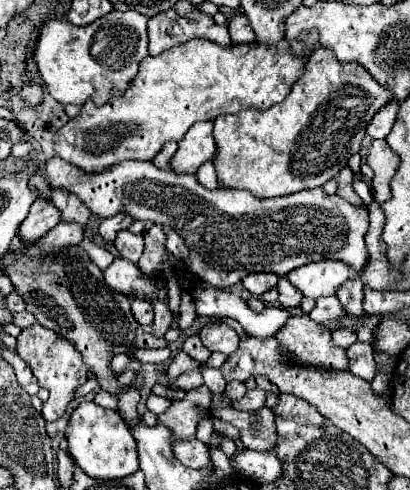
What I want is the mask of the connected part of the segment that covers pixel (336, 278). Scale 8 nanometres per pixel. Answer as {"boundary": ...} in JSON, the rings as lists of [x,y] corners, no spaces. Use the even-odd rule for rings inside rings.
{"boundary":[[[336,260],[310,262],[288,274],[288,280],[308,298],[334,296],[336,290],[350,278],[350,266]]]}

